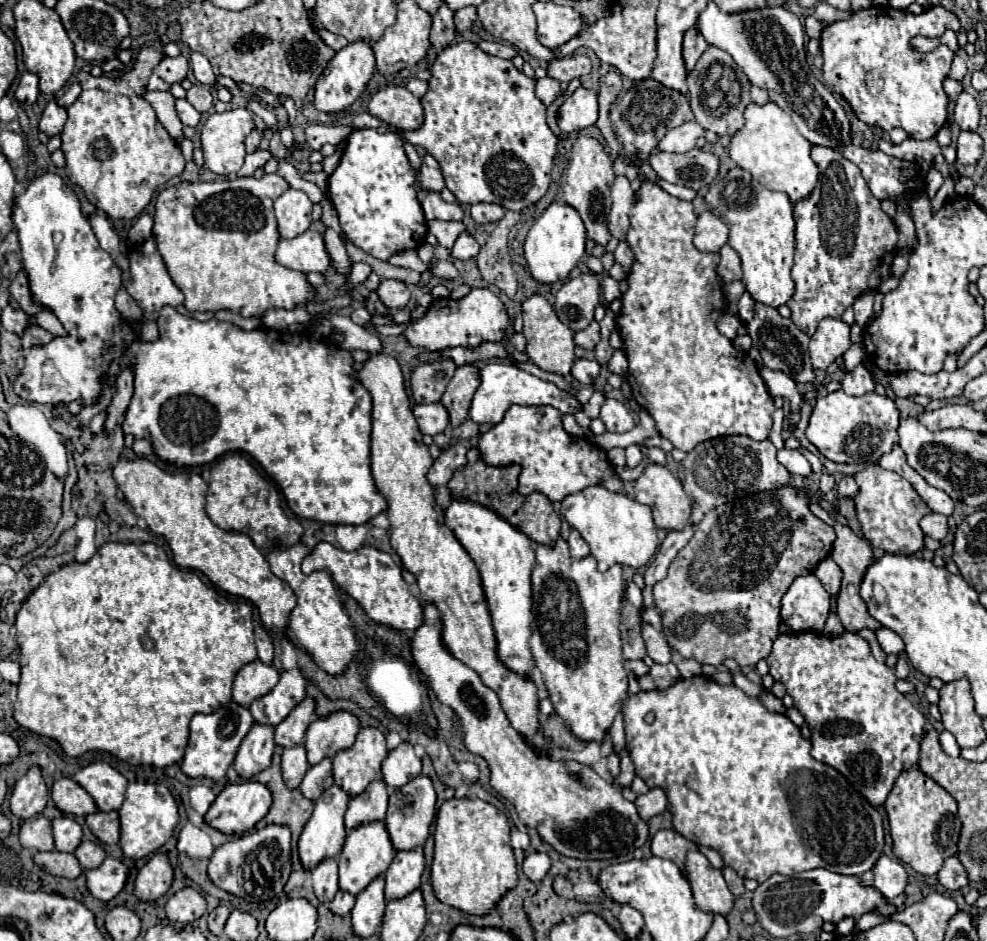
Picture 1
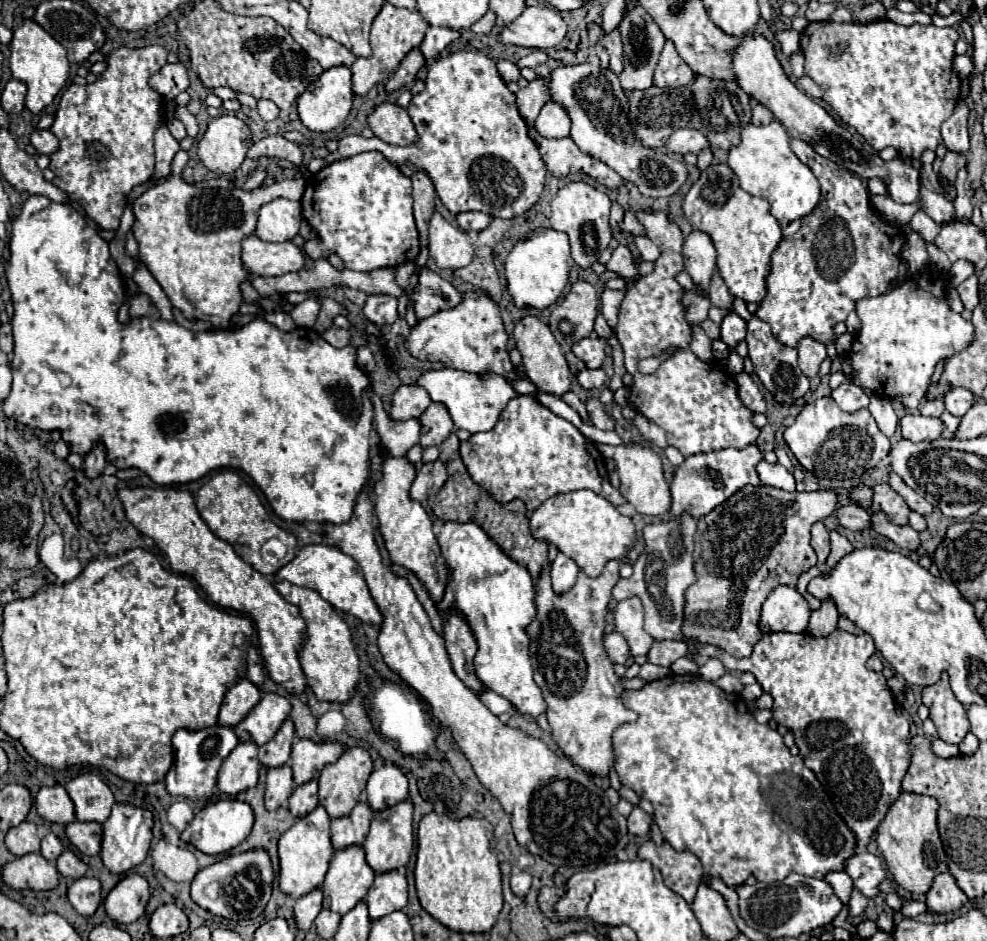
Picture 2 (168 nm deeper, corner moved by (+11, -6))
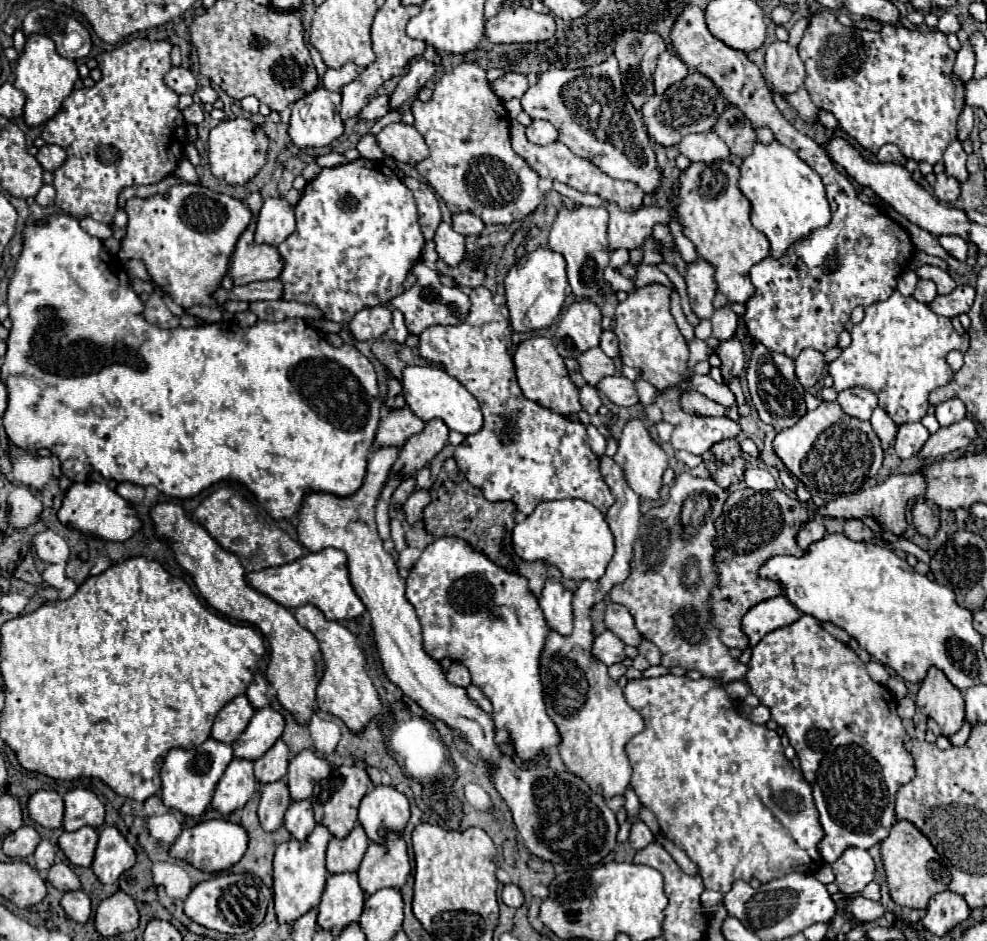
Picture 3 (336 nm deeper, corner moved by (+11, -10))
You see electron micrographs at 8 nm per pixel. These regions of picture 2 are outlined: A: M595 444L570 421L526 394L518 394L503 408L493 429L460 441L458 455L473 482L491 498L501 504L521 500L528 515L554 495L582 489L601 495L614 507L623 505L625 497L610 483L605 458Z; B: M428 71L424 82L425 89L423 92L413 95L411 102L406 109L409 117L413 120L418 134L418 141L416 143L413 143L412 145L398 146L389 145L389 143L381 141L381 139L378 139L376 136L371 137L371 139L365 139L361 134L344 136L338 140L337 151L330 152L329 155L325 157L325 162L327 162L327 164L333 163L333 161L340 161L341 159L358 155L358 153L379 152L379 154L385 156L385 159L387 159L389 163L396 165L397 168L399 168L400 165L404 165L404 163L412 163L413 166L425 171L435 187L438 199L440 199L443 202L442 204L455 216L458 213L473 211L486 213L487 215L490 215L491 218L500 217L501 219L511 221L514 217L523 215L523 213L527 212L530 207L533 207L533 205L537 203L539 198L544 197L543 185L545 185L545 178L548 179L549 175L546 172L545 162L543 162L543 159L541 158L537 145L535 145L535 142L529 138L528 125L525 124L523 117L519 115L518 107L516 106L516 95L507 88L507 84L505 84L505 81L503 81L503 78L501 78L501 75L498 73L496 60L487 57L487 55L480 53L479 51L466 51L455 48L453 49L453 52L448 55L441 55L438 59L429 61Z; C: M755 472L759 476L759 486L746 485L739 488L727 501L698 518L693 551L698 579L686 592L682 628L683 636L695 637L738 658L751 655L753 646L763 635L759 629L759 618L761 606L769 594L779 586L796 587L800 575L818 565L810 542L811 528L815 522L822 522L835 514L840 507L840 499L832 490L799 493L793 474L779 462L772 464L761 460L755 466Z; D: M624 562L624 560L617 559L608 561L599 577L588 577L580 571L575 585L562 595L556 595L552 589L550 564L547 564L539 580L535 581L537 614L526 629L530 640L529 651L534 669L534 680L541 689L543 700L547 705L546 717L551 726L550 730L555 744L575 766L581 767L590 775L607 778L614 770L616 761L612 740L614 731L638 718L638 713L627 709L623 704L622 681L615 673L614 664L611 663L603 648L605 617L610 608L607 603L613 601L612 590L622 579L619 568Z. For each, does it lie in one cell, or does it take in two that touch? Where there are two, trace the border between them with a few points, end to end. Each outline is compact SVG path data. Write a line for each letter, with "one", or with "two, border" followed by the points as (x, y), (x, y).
A: one
B: one
C: two, border (760, 484), (774, 486), (787, 491), (795, 490)
D: one

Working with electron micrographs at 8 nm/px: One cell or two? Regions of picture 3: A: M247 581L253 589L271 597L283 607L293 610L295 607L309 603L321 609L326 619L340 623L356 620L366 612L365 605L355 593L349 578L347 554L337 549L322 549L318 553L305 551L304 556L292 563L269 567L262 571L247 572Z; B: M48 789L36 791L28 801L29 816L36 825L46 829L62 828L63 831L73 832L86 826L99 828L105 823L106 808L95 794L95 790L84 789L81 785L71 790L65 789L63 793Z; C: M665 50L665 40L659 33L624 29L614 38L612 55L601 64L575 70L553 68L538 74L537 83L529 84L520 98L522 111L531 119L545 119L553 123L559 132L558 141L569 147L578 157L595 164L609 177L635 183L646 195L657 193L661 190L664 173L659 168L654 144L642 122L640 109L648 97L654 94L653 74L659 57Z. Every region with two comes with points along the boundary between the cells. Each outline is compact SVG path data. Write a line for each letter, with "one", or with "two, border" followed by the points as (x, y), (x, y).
A: one
B: two, border (63, 793), (61, 796), (64, 807), (62, 827)
C: two, border (613, 52), (617, 61), (624, 93), (628, 100), (639, 110)

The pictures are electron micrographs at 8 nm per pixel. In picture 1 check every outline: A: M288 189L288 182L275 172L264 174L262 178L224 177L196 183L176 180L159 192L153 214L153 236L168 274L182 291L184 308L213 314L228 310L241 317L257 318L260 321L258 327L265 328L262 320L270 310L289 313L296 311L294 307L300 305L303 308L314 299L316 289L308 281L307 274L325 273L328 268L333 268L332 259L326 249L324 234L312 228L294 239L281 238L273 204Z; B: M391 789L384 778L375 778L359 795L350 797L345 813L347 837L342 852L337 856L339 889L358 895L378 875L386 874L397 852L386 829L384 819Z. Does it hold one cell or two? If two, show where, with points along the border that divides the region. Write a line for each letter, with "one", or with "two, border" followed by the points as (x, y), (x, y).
A: two, border (280, 237), (274, 254), (275, 260), (284, 266), (306, 274)
B: two, border (382, 820), (362, 822), (347, 832)

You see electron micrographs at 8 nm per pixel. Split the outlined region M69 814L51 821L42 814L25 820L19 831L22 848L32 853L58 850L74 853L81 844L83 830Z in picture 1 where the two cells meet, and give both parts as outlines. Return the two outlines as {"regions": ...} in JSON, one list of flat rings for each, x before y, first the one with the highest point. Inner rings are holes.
{"regions":[[[42,814,25,820,19,831,19,840,22,848,32,853,55,850,51,821]],[[62,814,51,820,55,850,67,853,76,852,81,844,83,830,80,823,69,814]]]}

